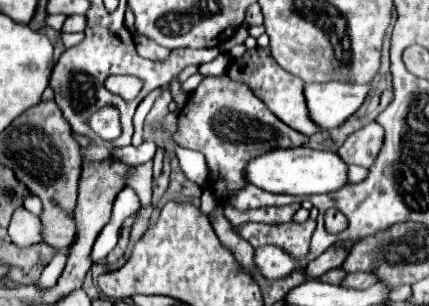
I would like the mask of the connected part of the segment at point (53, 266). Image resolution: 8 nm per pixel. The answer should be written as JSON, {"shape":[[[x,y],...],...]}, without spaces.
{"shape":[[[58,250],[58,252],[54,254],[52,262],[44,268],[44,272],[42,272],[42,276],[40,276],[38,286],[40,286],[40,288],[50,288],[50,286],[54,286],[54,284],[56,284],[56,280],[58,280],[58,276],[60,276],[60,274],[62,274],[62,270],[64,270],[66,260],[68,260],[68,254]]]}

